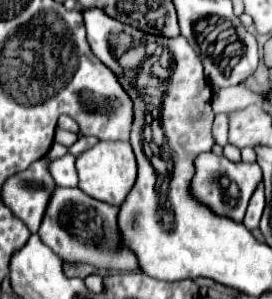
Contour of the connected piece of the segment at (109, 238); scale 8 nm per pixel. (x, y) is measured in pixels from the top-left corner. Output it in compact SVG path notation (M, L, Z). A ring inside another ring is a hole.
M55 188L55 198L51 198L43 226L39 228L39 238L67 264L91 264L103 270L139 272L139 260L123 246L117 216L119 206L95 200L79 188Z

